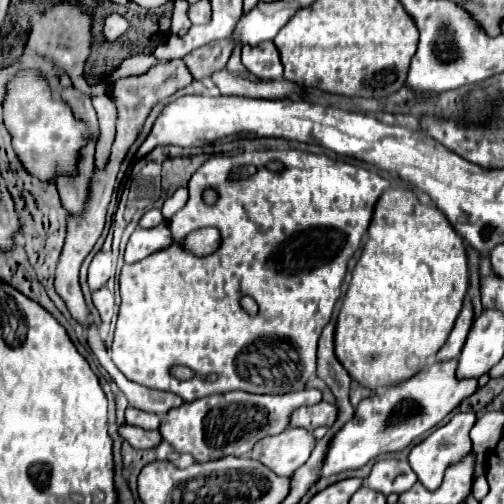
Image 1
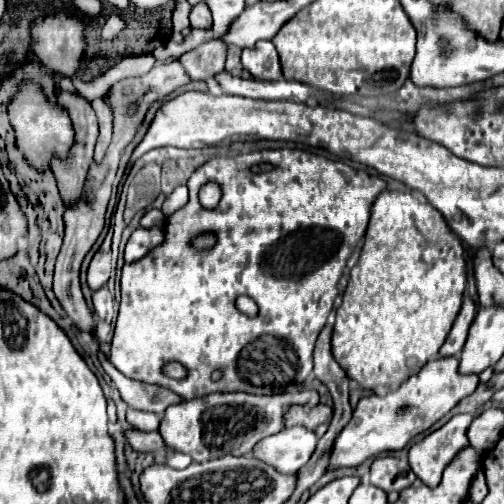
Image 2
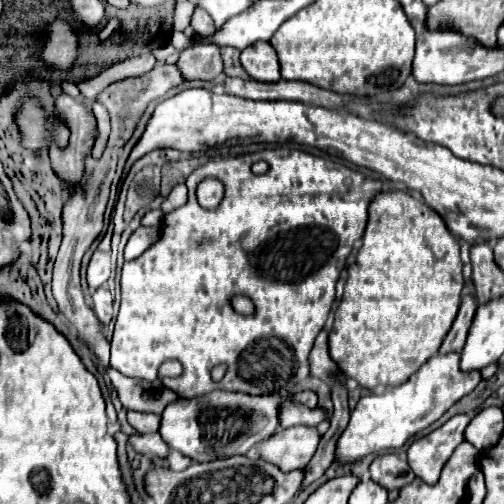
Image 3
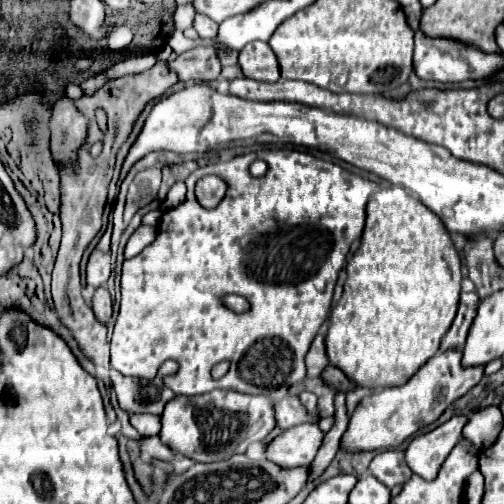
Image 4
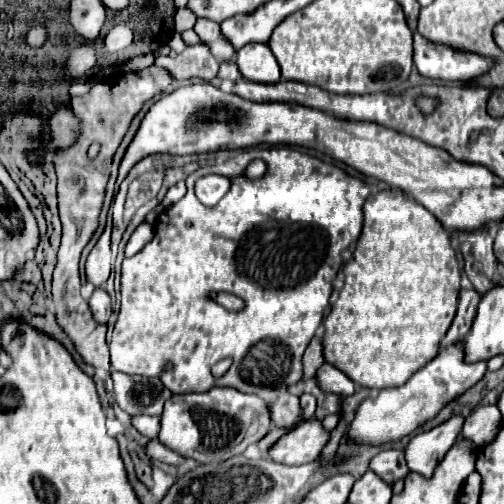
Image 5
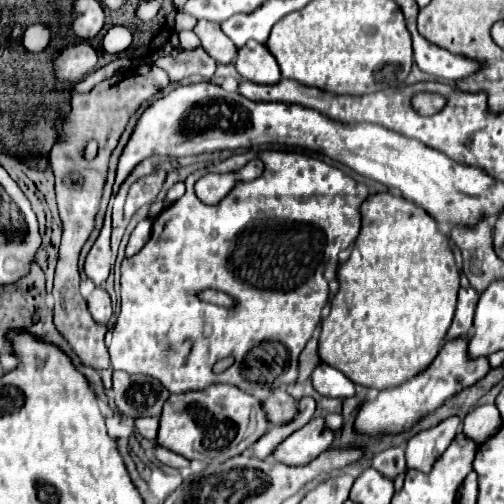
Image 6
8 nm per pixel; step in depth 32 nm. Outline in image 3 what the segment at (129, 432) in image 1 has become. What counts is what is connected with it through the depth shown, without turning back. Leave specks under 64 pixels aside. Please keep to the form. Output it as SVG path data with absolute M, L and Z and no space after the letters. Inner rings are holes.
M154 432L154 434L132 434L128 438L128 442L140 454L146 454L146 456L152 454L152 456L162 456L162 458L168 456L168 446L164 444L164 440L158 432Z

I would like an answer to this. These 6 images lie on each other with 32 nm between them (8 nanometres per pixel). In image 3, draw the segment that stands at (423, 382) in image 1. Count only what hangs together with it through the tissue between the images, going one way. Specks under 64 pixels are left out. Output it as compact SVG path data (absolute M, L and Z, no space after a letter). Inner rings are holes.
M436 354L404 384L388 388L384 394L370 394L360 398L346 430L340 434L336 442L334 460L358 462L368 454L378 454L390 448L402 448L412 436L434 424L450 406L454 406L460 398L470 394L480 382L480 372L462 372L458 362L458 354Z

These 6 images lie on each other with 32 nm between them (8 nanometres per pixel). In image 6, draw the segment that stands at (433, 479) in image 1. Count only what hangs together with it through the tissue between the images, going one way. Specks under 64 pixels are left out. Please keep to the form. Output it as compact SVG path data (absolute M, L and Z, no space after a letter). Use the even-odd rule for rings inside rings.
M450 416L444 422L440 422L438 426L430 428L430 430L422 430L416 436L412 436L408 440L408 446L406 446L408 468L428 474L432 470L432 464L452 444L460 426L462 426L462 418Z

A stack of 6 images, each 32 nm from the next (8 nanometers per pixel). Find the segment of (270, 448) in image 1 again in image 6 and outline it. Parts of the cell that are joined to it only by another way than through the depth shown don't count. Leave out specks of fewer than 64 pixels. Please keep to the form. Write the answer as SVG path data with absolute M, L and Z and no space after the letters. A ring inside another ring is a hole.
M312 418L292 436L284 438L272 452L272 458L290 466L308 464L308 460L314 460L316 456L320 456L320 452L328 450L332 440L334 432L326 428L324 418Z

